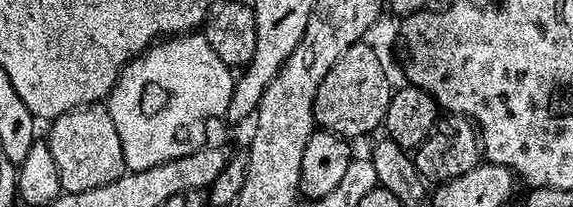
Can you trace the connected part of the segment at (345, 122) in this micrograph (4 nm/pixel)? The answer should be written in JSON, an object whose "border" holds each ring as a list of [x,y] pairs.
{"border":[[[354,42],[341,54],[320,82],[313,101],[315,123],[331,134],[347,140],[372,133],[385,123],[393,85],[386,79],[383,59],[363,42]]]}

